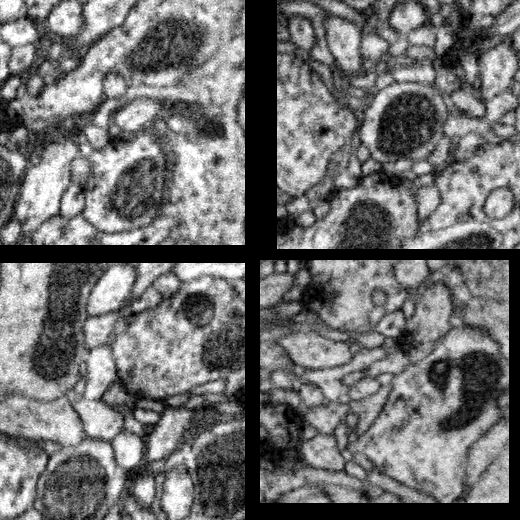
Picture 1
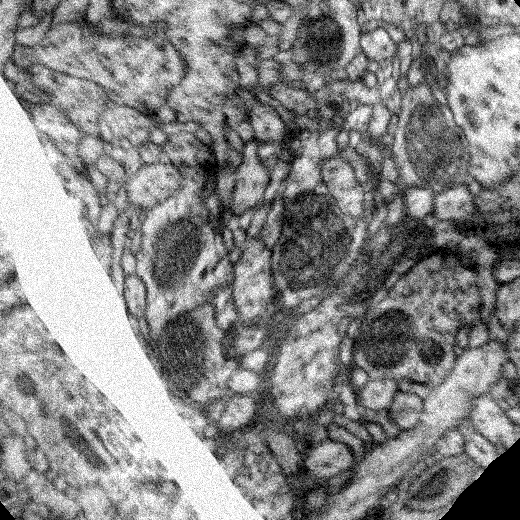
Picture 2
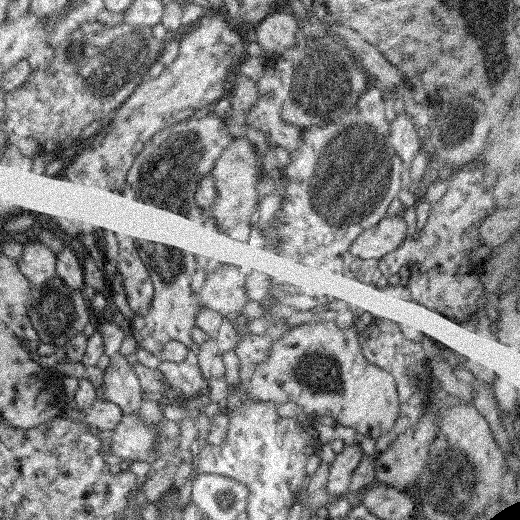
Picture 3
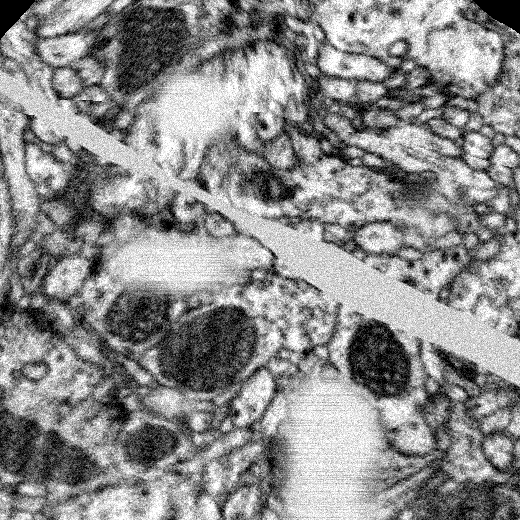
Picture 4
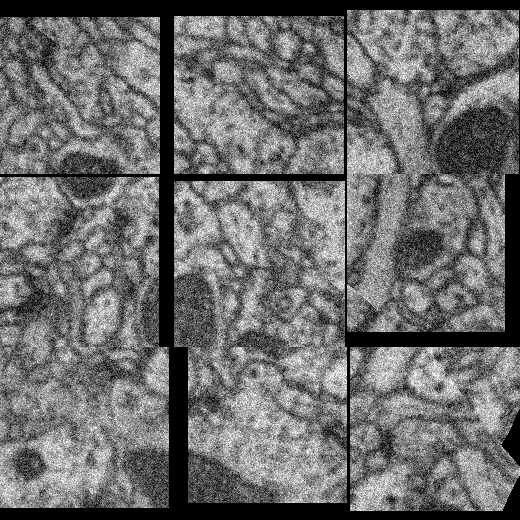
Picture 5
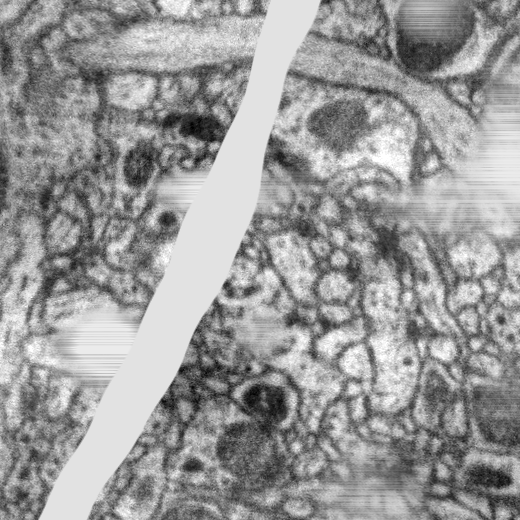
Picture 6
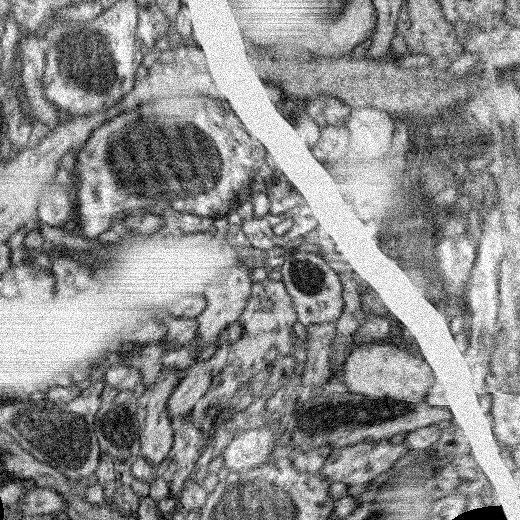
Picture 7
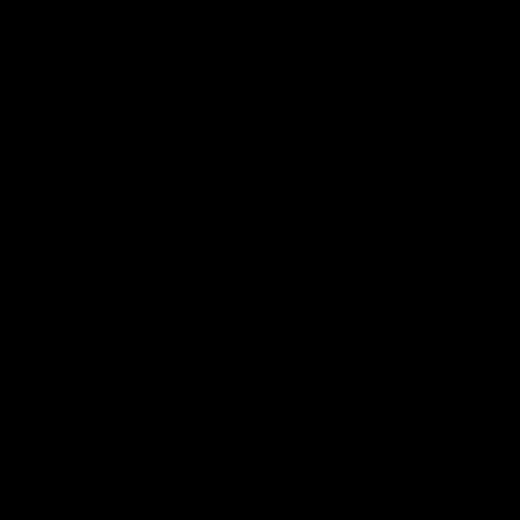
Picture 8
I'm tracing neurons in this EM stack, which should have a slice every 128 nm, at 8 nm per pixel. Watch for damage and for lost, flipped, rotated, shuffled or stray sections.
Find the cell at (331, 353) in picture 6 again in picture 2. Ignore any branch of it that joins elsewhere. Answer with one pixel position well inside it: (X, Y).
(129, 73)

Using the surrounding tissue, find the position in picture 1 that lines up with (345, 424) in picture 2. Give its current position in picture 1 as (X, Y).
(56, 37)

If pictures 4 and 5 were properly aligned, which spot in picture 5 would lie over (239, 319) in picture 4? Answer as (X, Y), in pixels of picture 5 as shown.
(200, 280)

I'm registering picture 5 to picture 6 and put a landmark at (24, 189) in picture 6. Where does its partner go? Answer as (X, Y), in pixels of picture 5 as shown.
(203, 437)

